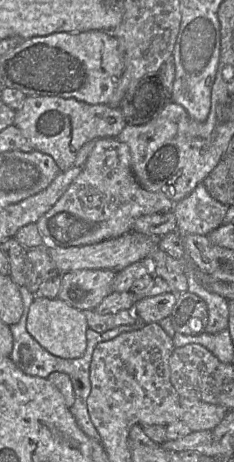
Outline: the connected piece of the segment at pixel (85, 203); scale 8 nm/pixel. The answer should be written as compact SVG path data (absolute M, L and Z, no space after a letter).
M99 138L94 141L85 164L66 192L37 221L36 225L44 238L43 246L71 247L100 243L118 238L132 231L135 221L141 216L162 214L171 211L175 203L161 193L144 189L133 174L131 151L127 144L117 138Z

